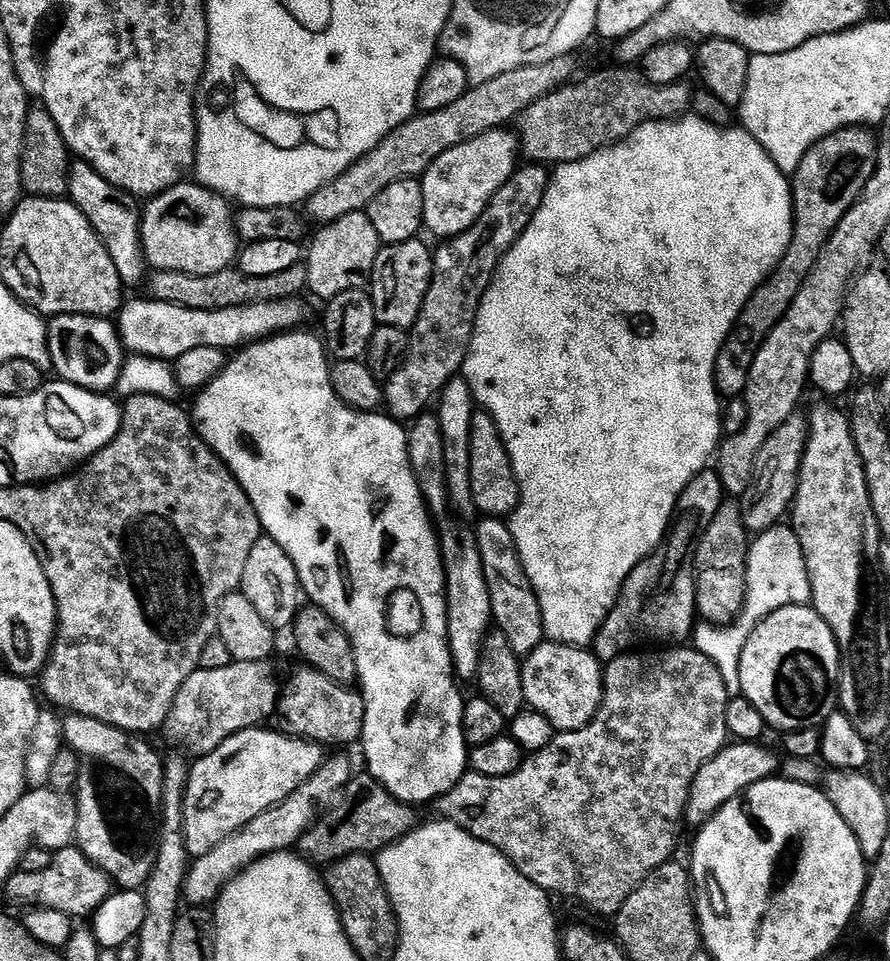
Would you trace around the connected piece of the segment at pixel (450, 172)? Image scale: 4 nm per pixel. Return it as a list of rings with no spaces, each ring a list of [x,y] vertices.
[[[512,130],[487,132],[438,161],[444,167],[436,180],[436,232],[440,236],[460,236],[468,232],[484,216],[492,199],[513,183],[517,175],[516,155],[522,152],[522,144]]]

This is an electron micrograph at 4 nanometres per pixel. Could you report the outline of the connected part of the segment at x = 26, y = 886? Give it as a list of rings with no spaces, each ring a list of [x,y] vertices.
[[[71,846],[62,848],[55,853],[53,862],[49,868],[44,868],[41,872],[25,872],[20,870],[14,876],[9,878],[6,885],[8,896],[16,904],[30,904],[28,906],[43,906],[46,908],[54,908],[56,911],[62,911],[71,918],[78,916],[91,917],[96,909],[100,907],[107,896],[112,895],[114,891],[114,881],[104,869],[99,868],[93,860],[91,860],[83,847]]]

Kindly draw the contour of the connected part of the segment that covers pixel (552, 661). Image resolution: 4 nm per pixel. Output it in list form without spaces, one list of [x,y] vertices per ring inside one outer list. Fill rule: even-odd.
[[[545,642],[523,661],[524,698],[533,712],[541,712],[560,732],[582,730],[601,715],[600,707],[606,704],[606,668],[587,647],[559,642]]]

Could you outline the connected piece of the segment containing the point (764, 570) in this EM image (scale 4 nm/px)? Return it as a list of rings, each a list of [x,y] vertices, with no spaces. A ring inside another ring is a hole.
[[[779,524],[759,533],[748,553],[748,587],[740,618],[755,626],[787,605],[807,605],[813,599],[813,581],[794,528]]]

